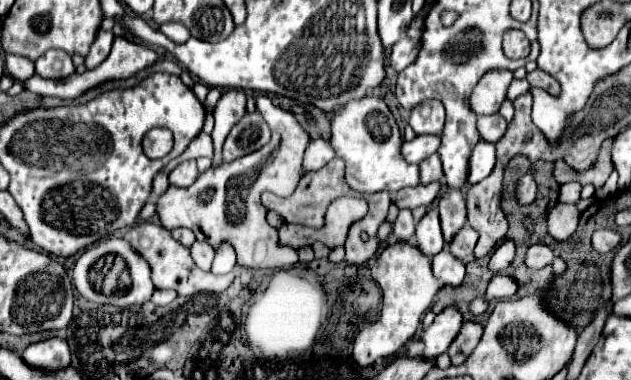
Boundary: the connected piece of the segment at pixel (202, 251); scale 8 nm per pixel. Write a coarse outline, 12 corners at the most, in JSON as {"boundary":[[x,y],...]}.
{"boundary":[[195,242],[191,256],[201,270],[213,262],[211,244]]}

